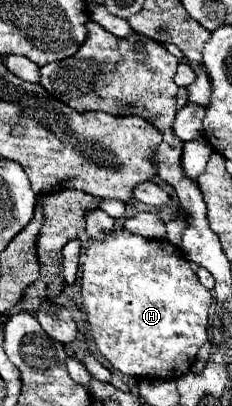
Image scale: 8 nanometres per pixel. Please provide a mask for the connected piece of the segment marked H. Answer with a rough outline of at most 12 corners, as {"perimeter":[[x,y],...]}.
{"perimeter":[[125,229],[87,247],[97,349],[139,379],[189,373],[211,291],[179,247]]}

